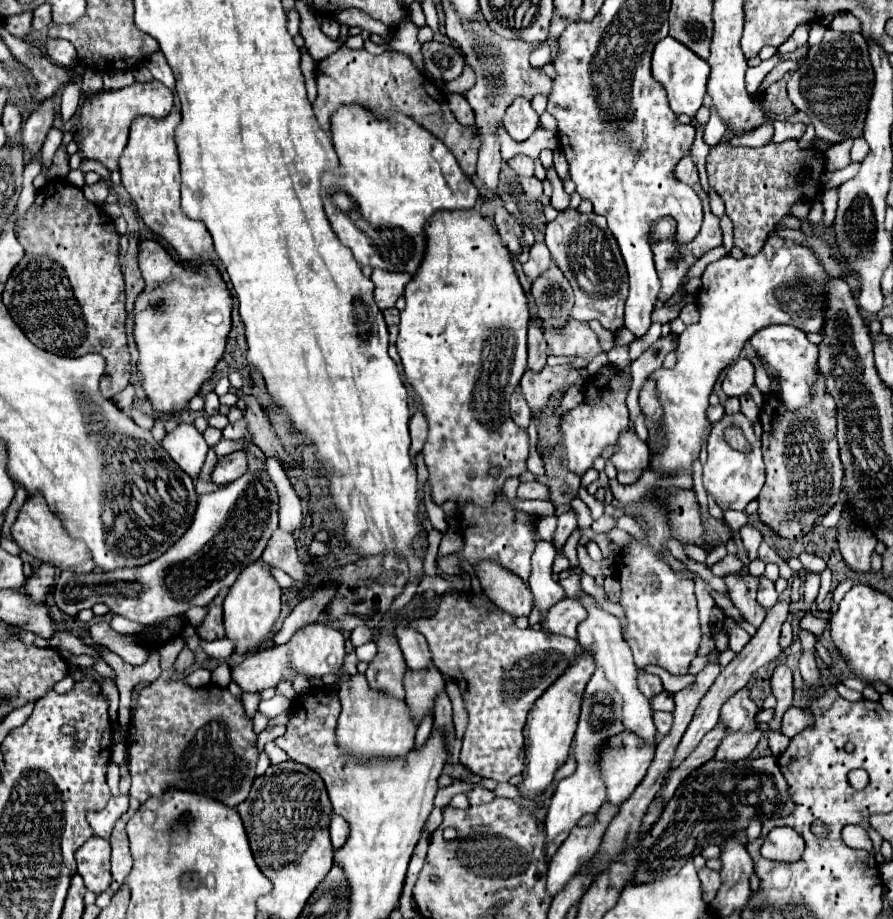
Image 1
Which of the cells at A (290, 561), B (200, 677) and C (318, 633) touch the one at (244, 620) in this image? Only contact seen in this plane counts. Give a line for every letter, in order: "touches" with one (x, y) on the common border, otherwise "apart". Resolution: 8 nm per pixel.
A: touches (265, 562)
B: apart
C: touches (255, 650)

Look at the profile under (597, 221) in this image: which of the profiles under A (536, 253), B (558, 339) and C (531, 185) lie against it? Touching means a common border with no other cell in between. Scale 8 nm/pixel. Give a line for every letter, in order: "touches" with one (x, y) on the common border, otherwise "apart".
A: touches (549, 252)
B: touches (579, 319)
C: apart

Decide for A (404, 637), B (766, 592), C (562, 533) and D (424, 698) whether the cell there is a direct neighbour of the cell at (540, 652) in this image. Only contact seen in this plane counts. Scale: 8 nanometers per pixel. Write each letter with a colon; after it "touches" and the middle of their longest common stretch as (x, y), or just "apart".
A: touches (425, 639)
B: apart
C: apart
D: touches (438, 669)

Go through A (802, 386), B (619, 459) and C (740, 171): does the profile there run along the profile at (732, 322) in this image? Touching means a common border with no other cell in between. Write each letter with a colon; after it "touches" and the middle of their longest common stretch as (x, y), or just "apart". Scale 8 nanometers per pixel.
A: touches (777, 324)
B: touches (650, 453)
C: touches (760, 249)

